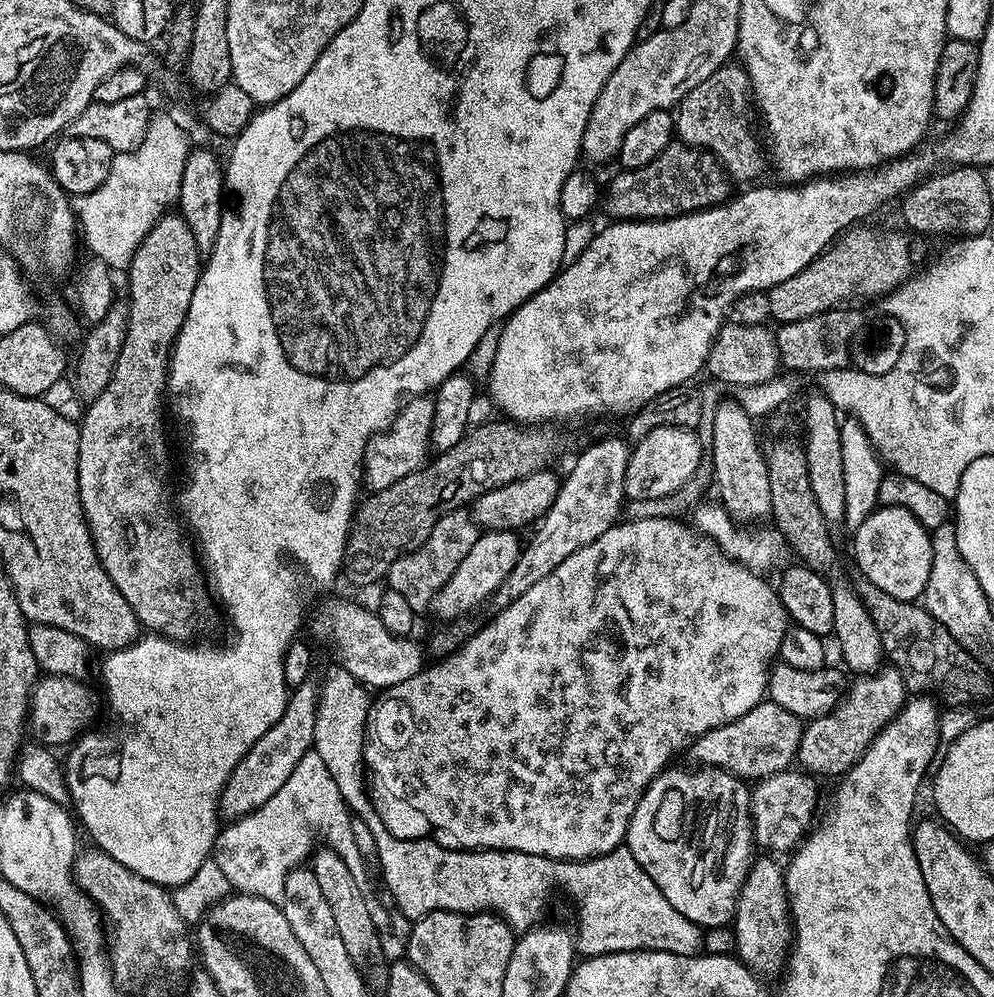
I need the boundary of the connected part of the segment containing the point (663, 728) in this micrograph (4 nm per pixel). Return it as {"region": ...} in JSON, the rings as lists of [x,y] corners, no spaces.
{"region":[[[659,516],[658,518],[641,518],[641,520],[625,519],[623,522],[613,524],[606,534],[594,538],[586,546],[574,550],[566,562],[562,562],[542,582],[534,582],[522,598],[510,602],[510,606],[499,609],[495,613],[492,624],[480,628],[476,633],[469,635],[459,649],[441,659],[433,666],[425,666],[421,672],[414,674],[414,678],[406,678],[406,682],[398,682],[398,686],[390,686],[379,693],[380,701],[376,700],[370,713],[370,739],[364,745],[364,762],[370,769],[370,795],[375,803],[384,825],[388,831],[393,832],[403,840],[423,840],[431,838],[444,848],[458,848],[461,850],[499,850],[502,852],[529,852],[539,856],[548,856],[551,860],[587,860],[590,856],[605,856],[610,850],[621,847],[628,834],[628,823],[640,801],[640,795],[648,788],[650,781],[659,776],[665,768],[669,767],[675,752],[687,749],[702,734],[714,730],[718,726],[726,726],[742,714],[754,710],[766,696],[768,674],[774,661],[780,655],[780,643],[784,631],[790,626],[788,614],[780,601],[777,589],[767,584],[763,575],[743,568],[737,560],[732,560],[709,538],[696,531],[687,523],[679,524],[679,519],[672,516]]]}

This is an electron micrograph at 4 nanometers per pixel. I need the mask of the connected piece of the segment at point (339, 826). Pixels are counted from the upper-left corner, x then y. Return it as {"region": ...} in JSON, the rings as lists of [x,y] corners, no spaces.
{"region":[[[311,750],[302,756],[288,780],[272,798],[248,815],[227,823],[217,833],[212,859],[237,893],[266,898],[266,902],[283,905],[286,878],[307,859],[308,831],[318,832],[325,839],[325,845],[342,858],[349,870],[364,873],[366,862],[356,840],[353,821],[353,813],[324,759]]]}

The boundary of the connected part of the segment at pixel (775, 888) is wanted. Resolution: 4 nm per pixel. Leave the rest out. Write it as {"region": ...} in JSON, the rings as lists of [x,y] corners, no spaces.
{"region":[[[757,855],[750,866],[736,900],[734,917],[734,952],[751,972],[769,978],[785,967],[794,929],[788,906],[784,873],[771,855]]]}

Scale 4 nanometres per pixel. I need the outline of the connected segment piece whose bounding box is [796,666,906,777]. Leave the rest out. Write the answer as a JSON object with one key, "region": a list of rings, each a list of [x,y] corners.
{"region":[[[884,666],[871,674],[857,675],[853,680],[856,681],[847,685],[844,695],[826,715],[804,724],[796,760],[805,773],[820,777],[847,772],[906,703],[904,679],[896,668]]]}

